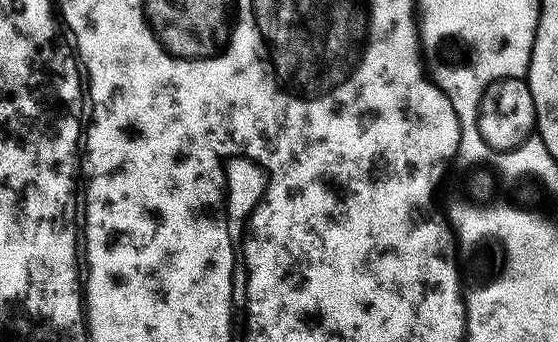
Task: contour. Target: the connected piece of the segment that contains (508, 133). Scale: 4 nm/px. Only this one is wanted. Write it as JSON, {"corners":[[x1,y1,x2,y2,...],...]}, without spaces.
{"corners":[[505,74,497,75,482,87,478,103,474,103,474,135,478,135,478,141,487,149,493,149,496,156,521,150,525,142,535,138,537,126,529,82,514,74]]}

